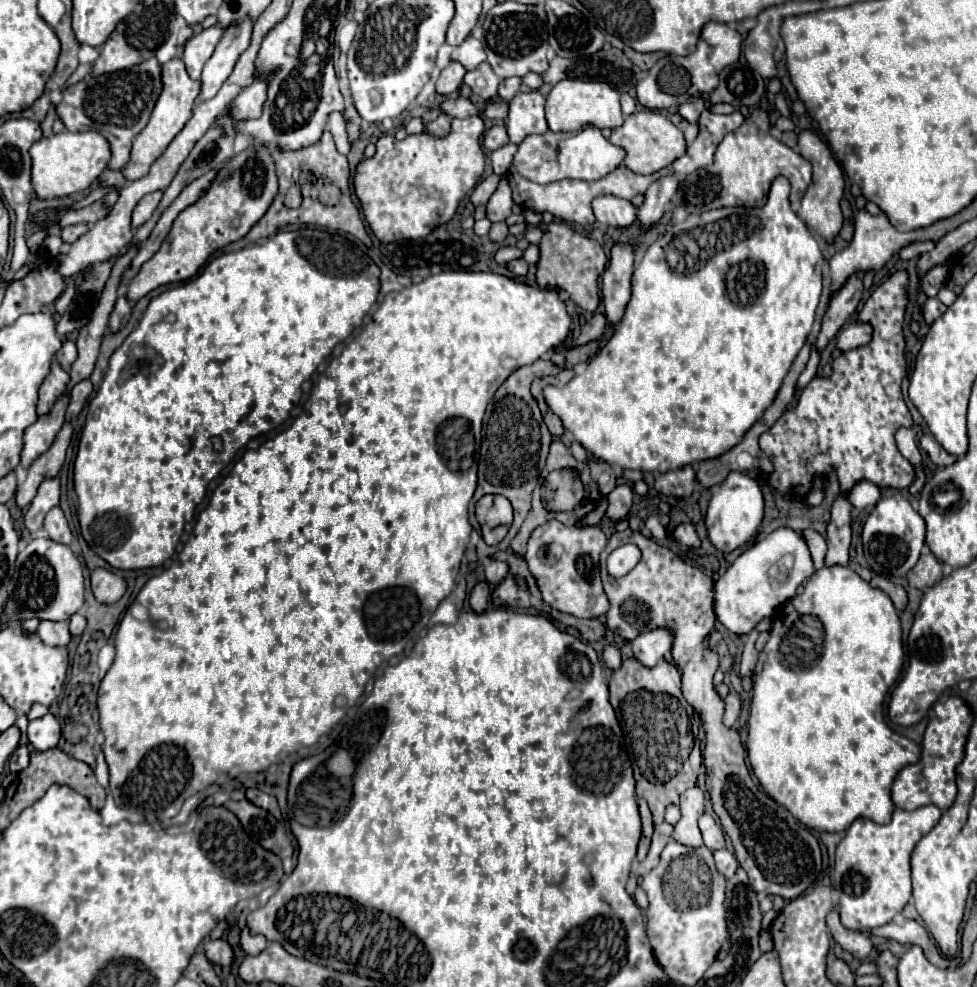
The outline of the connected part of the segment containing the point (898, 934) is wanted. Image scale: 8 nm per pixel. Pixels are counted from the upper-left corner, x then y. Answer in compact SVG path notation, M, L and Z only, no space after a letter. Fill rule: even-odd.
M907 920L903 926L897 926L897 924L891 922L891 924L885 924L885 926L875 928L875 930L871 930L871 932L873 932L875 936L893 938L893 940L897 940L897 942L901 942L901 944L917 944L917 946L923 948L923 952L925 952L925 956L927 956L927 960L929 960L931 964L935 964L935 966L939 966L939 968L949 968L949 966L951 966L951 960L939 954L935 942L933 942L933 940L929 938L929 934L927 934L927 930L925 930L921 924L917 924L915 920Z

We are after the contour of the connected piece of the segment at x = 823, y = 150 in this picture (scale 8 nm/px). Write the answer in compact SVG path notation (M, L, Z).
M803 130L799 134L799 154L813 164L813 184L807 188L807 192L803 196L799 216L805 220L807 226L815 228L817 236L831 242L839 234L841 224L843 224L843 214L841 214L841 206L839 206L839 202L843 198L843 192L845 192L843 172L841 172L837 160L833 158L829 146L819 138L817 132Z

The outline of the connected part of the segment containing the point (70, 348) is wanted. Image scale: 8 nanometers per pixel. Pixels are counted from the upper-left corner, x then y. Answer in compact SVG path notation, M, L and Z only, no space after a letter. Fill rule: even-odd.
M63 342L61 350L57 352L57 362L61 364L61 368L65 368L65 372L69 372L69 368L73 366L73 360L77 358L77 348L75 342Z

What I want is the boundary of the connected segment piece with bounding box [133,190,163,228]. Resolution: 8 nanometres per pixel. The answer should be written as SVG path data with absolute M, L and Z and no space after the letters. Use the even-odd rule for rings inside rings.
M157 190L157 192L151 192L151 194L147 194L139 200L139 204L133 210L133 228L139 228L143 222L147 222L151 218L151 214L157 208L161 196L163 196L163 192Z

